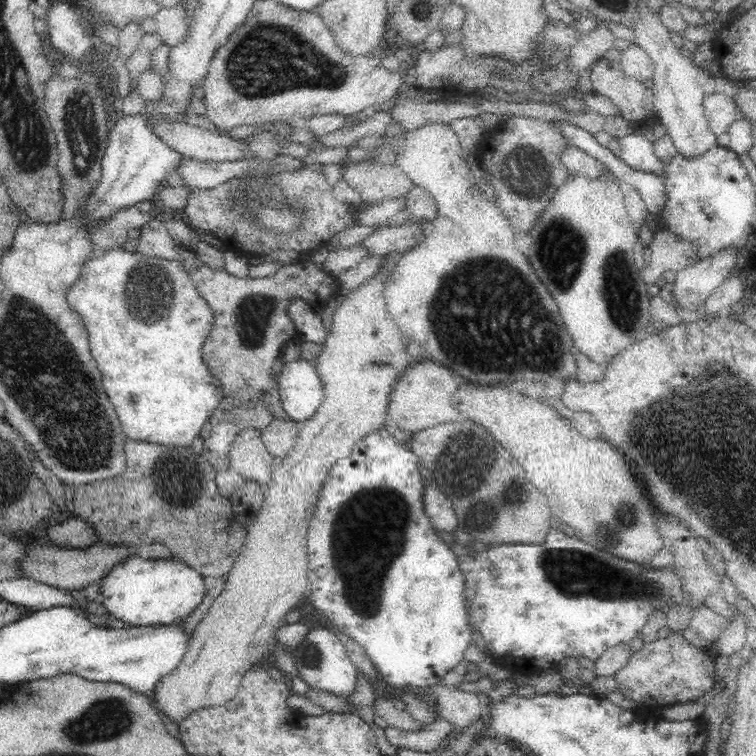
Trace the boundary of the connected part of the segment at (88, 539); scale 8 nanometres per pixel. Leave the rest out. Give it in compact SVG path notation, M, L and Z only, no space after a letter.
M74 515L63 523L50 526L46 530L48 540L60 548L81 549L97 544L97 538L94 529L88 523L82 523Z

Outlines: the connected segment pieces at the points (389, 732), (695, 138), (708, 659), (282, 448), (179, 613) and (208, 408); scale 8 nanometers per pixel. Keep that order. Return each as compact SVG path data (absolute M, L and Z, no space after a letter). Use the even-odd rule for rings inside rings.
M439 717L434 724L424 726L422 732L406 732L388 726L385 730L385 740L395 747L406 747L416 752L432 754L437 744L452 730L454 730L452 724Z
M640 6L640 18L634 26L635 36L637 38L637 44L648 54L648 57L652 59L655 64L655 71L653 74L653 91L654 91L654 112L657 118L657 124L664 128L666 132L669 132L669 136L673 140L677 154L686 160L696 160L700 158L702 154L706 154L710 148L717 146L716 136L712 134L709 129L709 124L704 116L703 100L705 97L703 88L697 81L697 74L700 70L696 65L692 63L692 59L683 57L681 50L672 43L670 39L671 31L664 26L661 17L658 12L651 12L648 6Z
M672 633L665 639L644 645L630 655L628 664L618 670L615 681L620 692L641 705L684 704L706 696L717 684L715 658L708 651L686 641L683 635Z
M276 419L261 431L261 441L272 458L283 460L295 444L299 425L291 420Z
M131 556L100 580L99 594L99 603L116 622L130 624L127 627L151 627L184 620L200 604L204 585L195 569L177 559L158 561Z
M123 248L108 250L105 255L86 261L80 276L68 291L67 303L84 320L84 326L88 330L90 354L94 358L94 364L96 364L98 372L102 374L100 376L102 388L104 388L110 404L114 406L114 412L116 412L116 416L120 420L120 426L122 426L122 432L126 434L126 438L140 440L140 442L152 445L190 448L194 440L198 438L200 431L204 428L203 425L212 419L223 397L222 387L218 385L218 381L212 378L212 375L206 370L206 367L202 364L200 354L203 340L210 332L213 316L211 316L211 310L208 308L206 302L203 301L203 298L197 293L194 285L190 282L189 276L186 270L183 269L181 262L179 260L166 261L165 258L150 257L140 253L133 254Z

